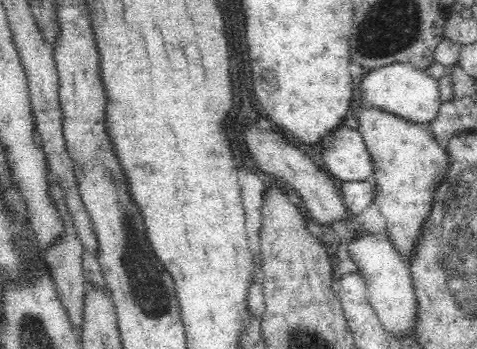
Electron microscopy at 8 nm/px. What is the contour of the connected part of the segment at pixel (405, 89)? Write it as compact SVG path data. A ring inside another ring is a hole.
M397 62L369 71L361 82L361 96L365 103L411 122L427 125L431 120L435 120L437 108L441 104L436 81L410 63Z

